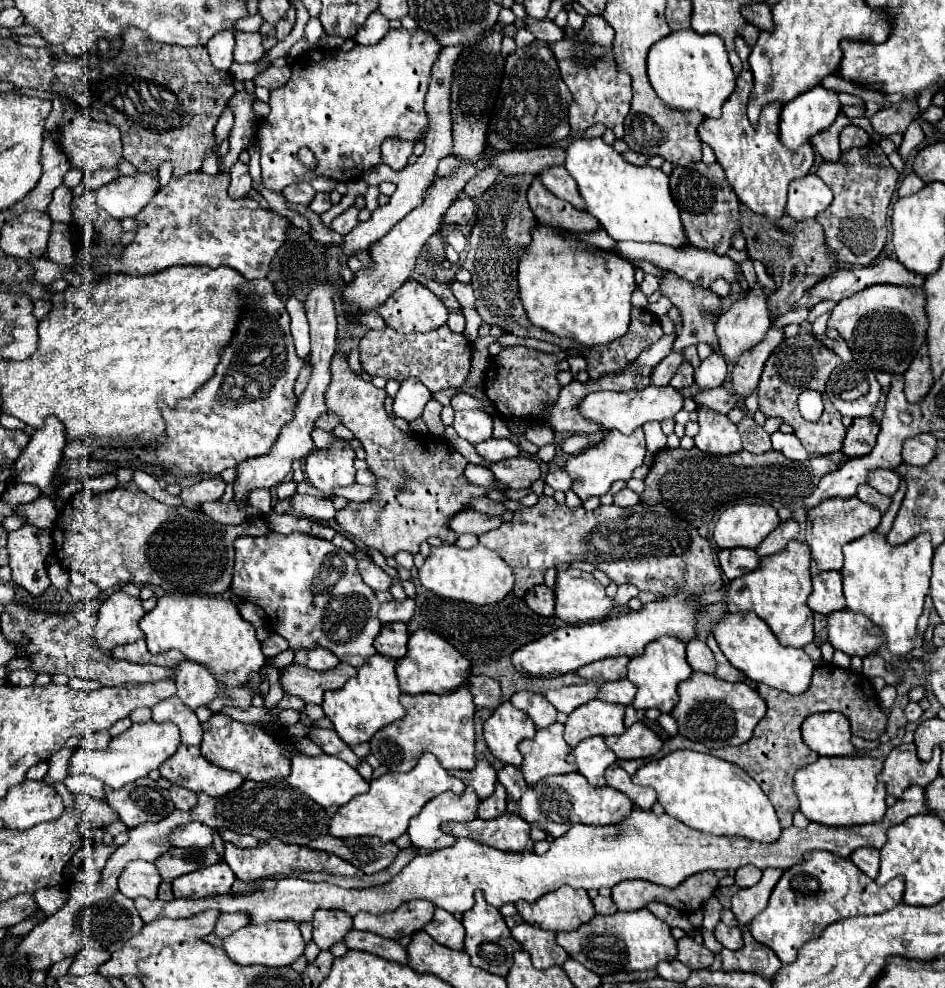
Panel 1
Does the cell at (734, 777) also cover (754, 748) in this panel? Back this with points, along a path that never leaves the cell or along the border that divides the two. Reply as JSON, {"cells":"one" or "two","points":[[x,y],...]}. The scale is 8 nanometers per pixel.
{"cells":"two","points":[[708,752],[745,770],[760,785],[764,794],[768,796],[776,813]]}

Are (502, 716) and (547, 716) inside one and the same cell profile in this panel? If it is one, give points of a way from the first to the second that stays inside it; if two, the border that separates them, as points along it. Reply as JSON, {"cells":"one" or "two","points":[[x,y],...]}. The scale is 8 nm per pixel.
{"cells":"two","points":[[510,701],[516,708],[523,710],[530,716],[537,729]]}

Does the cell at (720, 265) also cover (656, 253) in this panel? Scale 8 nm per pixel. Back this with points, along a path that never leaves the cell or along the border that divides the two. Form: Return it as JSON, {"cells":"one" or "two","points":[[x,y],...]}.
{"cells":"one","points":[[688,259]]}

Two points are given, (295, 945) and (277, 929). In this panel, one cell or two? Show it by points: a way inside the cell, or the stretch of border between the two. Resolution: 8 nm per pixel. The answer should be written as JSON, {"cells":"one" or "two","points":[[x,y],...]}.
{"cells":"one","points":[[289,933]]}

